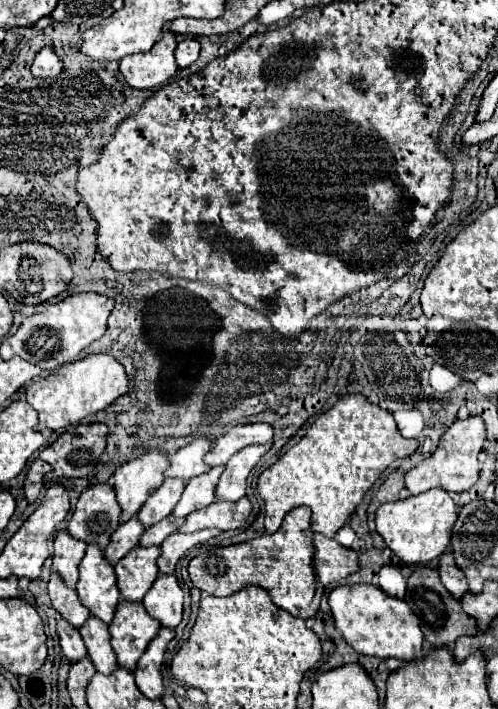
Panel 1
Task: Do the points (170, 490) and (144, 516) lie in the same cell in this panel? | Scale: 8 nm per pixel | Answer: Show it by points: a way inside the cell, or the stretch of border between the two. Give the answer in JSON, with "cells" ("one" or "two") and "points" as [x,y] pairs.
{"cells":"one","points":[[154,500]]}

